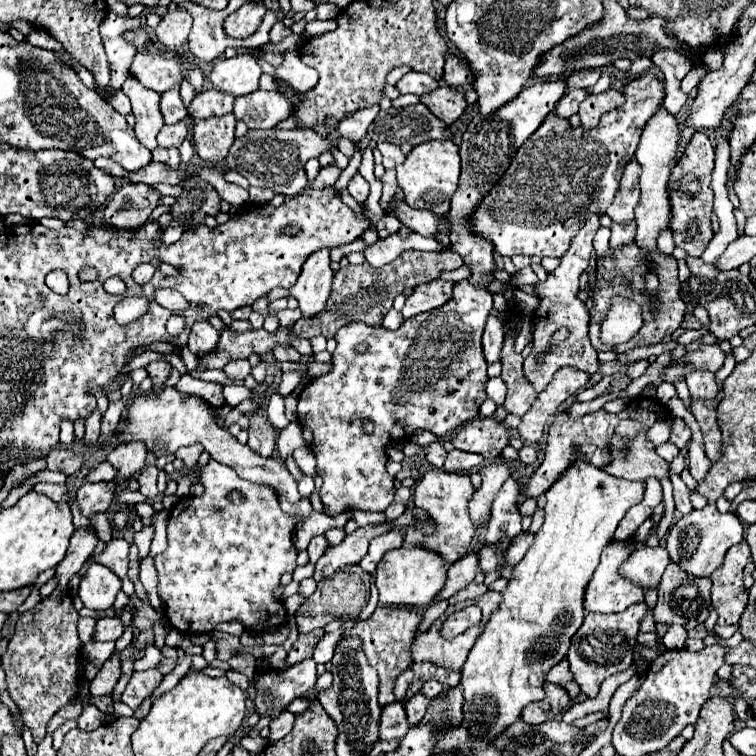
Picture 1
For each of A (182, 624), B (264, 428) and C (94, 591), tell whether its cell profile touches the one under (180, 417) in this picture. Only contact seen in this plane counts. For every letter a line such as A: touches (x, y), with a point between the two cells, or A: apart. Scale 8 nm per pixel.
A: touches (258, 483)
B: touches (258, 453)
C: apart

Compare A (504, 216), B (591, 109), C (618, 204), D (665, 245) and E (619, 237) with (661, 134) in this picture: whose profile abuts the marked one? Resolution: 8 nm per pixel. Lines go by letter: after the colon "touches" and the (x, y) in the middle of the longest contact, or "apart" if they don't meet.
A: touches (643, 131)
B: apart
C: touches (638, 186)
D: touches (658, 236)
E: touches (635, 231)

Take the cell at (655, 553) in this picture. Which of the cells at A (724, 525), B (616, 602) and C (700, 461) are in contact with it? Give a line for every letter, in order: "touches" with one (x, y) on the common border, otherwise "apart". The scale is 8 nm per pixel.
A: touches (667, 550)
B: touches (622, 575)
C: apart

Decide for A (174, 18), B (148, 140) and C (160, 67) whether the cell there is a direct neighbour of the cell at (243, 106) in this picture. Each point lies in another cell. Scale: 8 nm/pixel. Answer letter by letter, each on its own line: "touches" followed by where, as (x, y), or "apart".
A: apart
B: apart
C: apart

